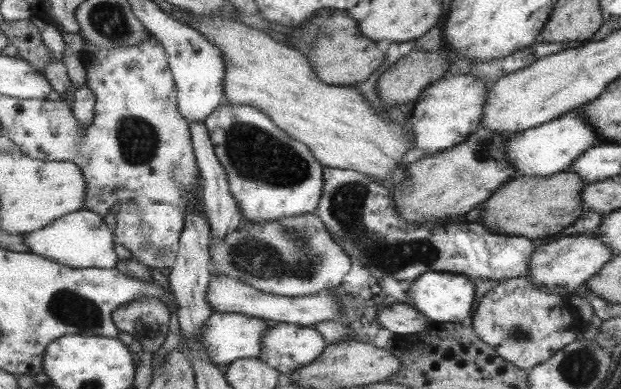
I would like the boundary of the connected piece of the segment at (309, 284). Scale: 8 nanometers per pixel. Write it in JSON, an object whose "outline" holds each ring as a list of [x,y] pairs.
{"outline":[[[315,213],[299,216],[280,217],[244,228],[235,234],[226,235],[219,241],[209,241],[211,265],[210,270],[218,275],[226,275],[246,285],[272,295],[282,297],[302,297],[318,294],[324,290],[332,291],[342,284],[342,277],[350,269],[350,260],[341,246],[335,244],[326,227]]]}

